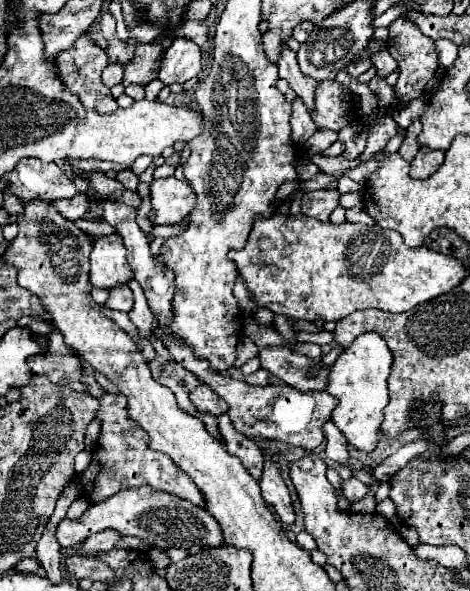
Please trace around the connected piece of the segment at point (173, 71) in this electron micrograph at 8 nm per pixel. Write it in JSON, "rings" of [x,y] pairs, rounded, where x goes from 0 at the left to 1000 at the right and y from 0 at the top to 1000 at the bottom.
{"rings":[[[374,66],[340,103],[340,137],[353,144],[396,140],[430,117],[426,80],[400,66]]]}

